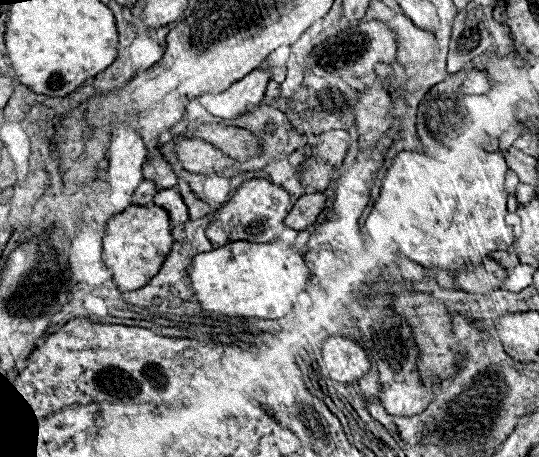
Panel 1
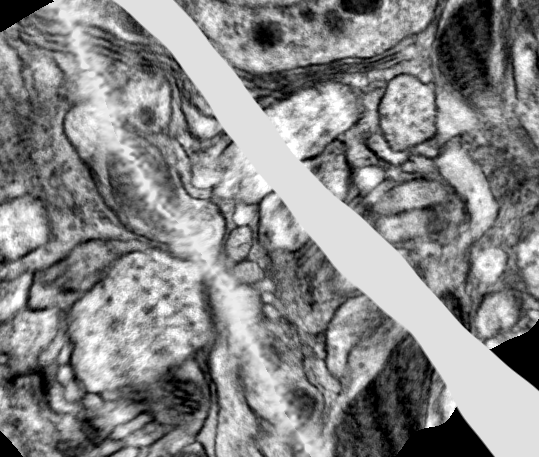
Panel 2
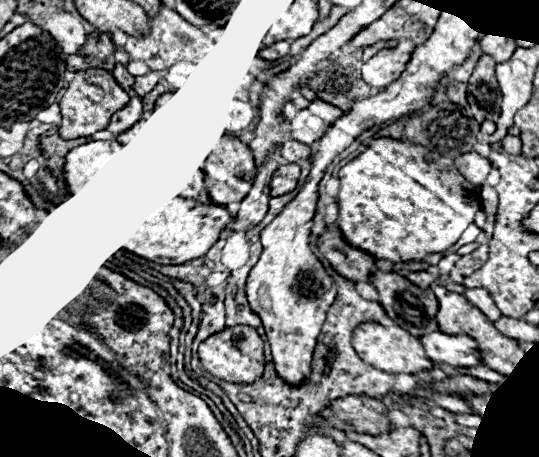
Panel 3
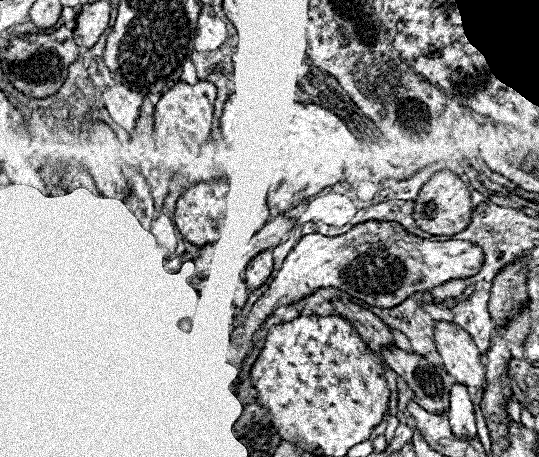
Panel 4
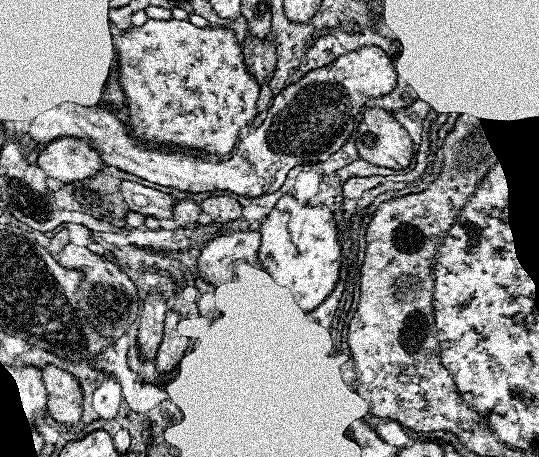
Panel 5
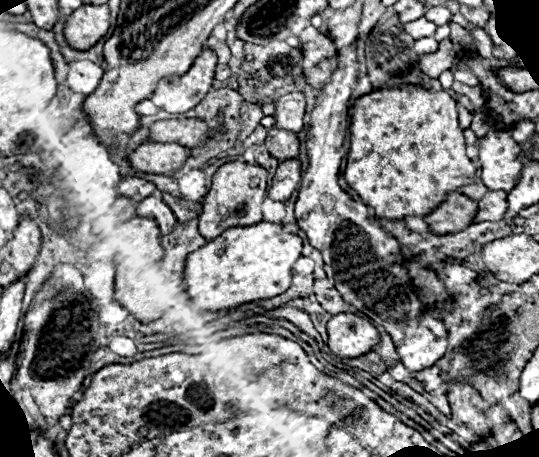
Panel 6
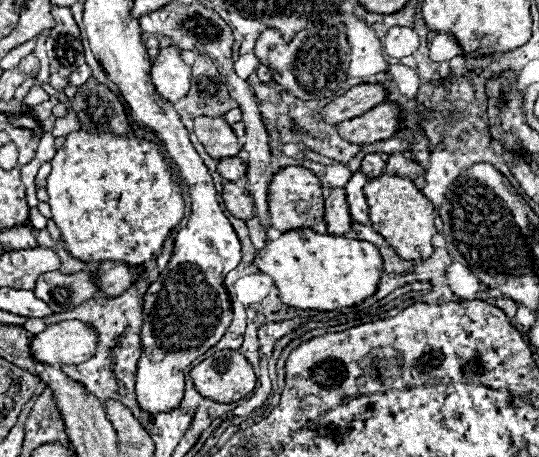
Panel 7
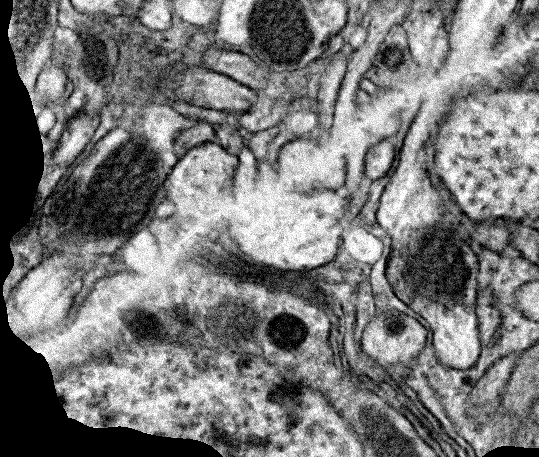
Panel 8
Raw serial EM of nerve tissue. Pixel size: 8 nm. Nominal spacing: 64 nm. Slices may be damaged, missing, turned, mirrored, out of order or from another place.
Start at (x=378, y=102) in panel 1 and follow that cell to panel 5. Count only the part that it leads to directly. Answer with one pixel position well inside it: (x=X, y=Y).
(x=66, y=161)

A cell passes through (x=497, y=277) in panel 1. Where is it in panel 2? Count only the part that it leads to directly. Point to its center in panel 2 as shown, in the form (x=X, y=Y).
(x=89, y=261)

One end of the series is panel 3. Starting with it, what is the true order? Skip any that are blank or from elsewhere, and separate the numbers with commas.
3, 4, 8, 7, 5, 2, 6, 1

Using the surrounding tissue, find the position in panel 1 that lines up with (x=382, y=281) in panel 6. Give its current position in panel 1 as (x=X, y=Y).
(x=389, y=319)

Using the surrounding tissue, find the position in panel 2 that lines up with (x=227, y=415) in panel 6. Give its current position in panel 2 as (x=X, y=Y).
(x=308, y=7)

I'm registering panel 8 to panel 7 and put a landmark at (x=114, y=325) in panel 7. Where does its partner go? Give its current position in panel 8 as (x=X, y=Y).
(x=503, y=284)

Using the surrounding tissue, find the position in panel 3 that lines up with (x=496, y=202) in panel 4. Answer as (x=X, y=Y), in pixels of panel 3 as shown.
(x=235, y=403)

